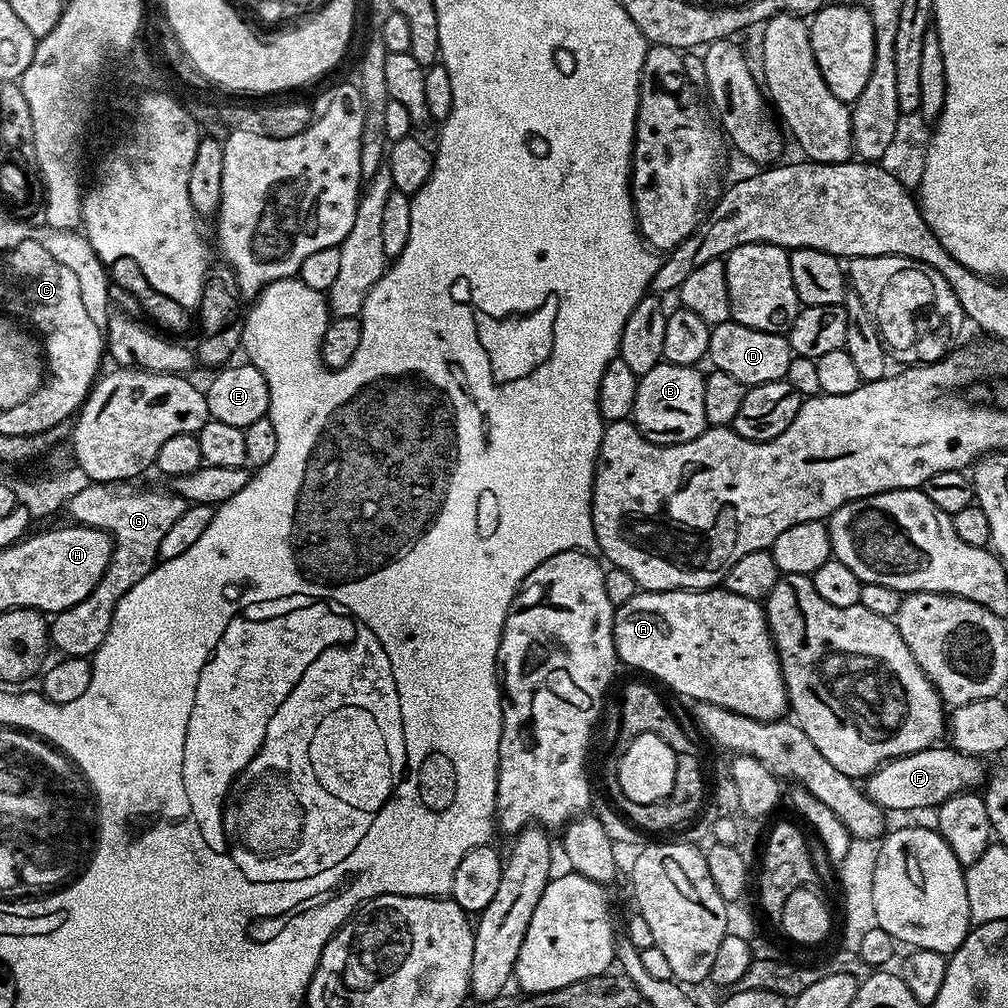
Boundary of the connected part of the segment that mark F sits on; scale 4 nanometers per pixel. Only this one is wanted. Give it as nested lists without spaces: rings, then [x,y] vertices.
[[[933,746],[926,750],[918,750],[914,754],[899,756],[880,765],[867,777],[866,791],[868,797],[879,808],[889,813],[916,812],[919,808],[932,810],[954,794],[979,789],[986,780],[984,764],[985,761],[981,757],[959,752],[957,748]]]

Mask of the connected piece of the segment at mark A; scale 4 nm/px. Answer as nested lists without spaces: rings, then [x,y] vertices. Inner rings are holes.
[[[681,590],[678,592],[645,592],[637,591],[630,602],[615,609],[612,617],[612,633],[616,647],[616,659],[621,665],[629,664],[640,672],[645,672],[653,681],[661,680],[668,688],[673,688],[680,696],[689,696],[692,702],[722,706],[734,714],[742,714],[746,718],[755,720],[779,720],[789,711],[788,691],[784,685],[784,675],[780,669],[780,655],[776,652],[776,644],[772,641],[772,632],[768,629],[766,608],[759,600],[742,598],[733,592],[723,590]]]

